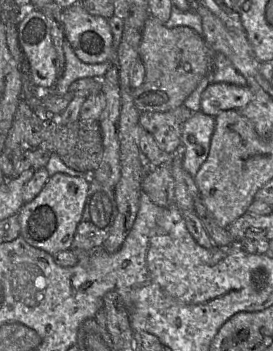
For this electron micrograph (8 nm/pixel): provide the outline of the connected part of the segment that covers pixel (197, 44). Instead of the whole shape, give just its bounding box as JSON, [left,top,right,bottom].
[131,16,214,112]

